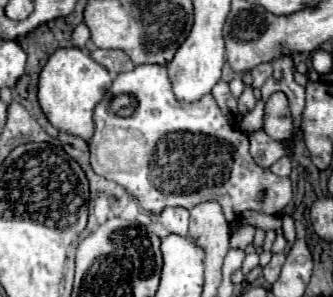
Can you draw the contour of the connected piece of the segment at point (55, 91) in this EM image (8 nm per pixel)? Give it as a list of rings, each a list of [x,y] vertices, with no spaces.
[[[58,48],[40,72],[38,102],[48,118],[48,122],[68,134],[90,140],[94,134],[94,108],[104,98],[112,84],[110,72],[94,62],[94,58],[82,48]]]

